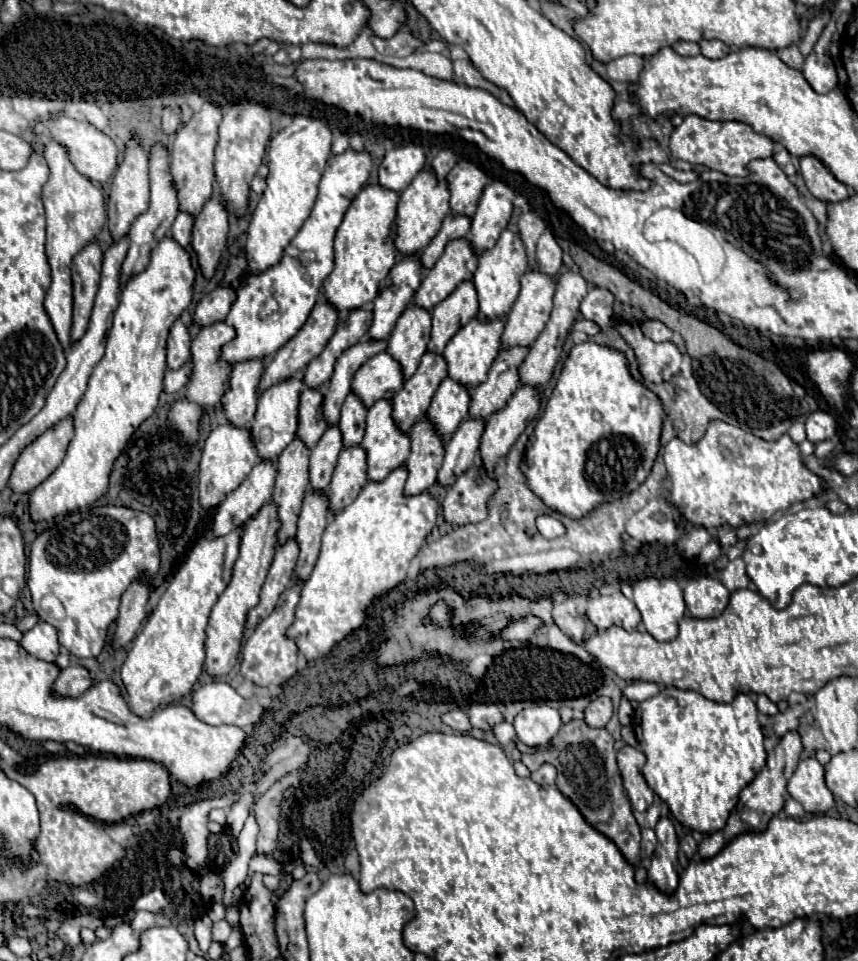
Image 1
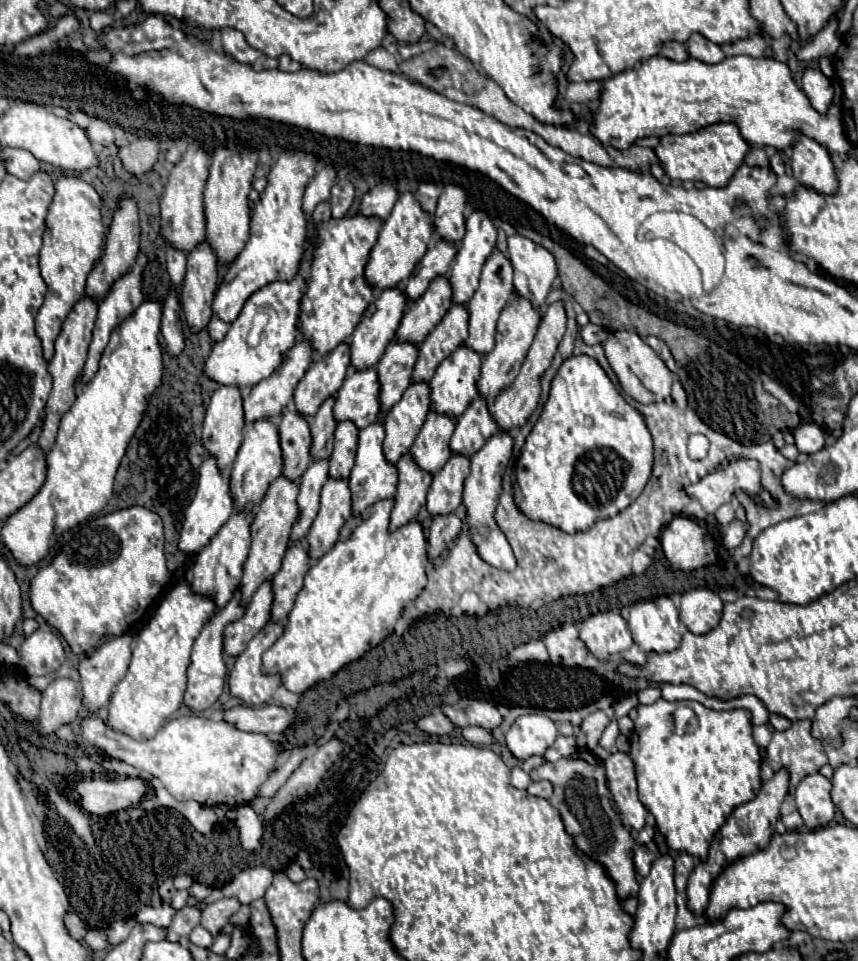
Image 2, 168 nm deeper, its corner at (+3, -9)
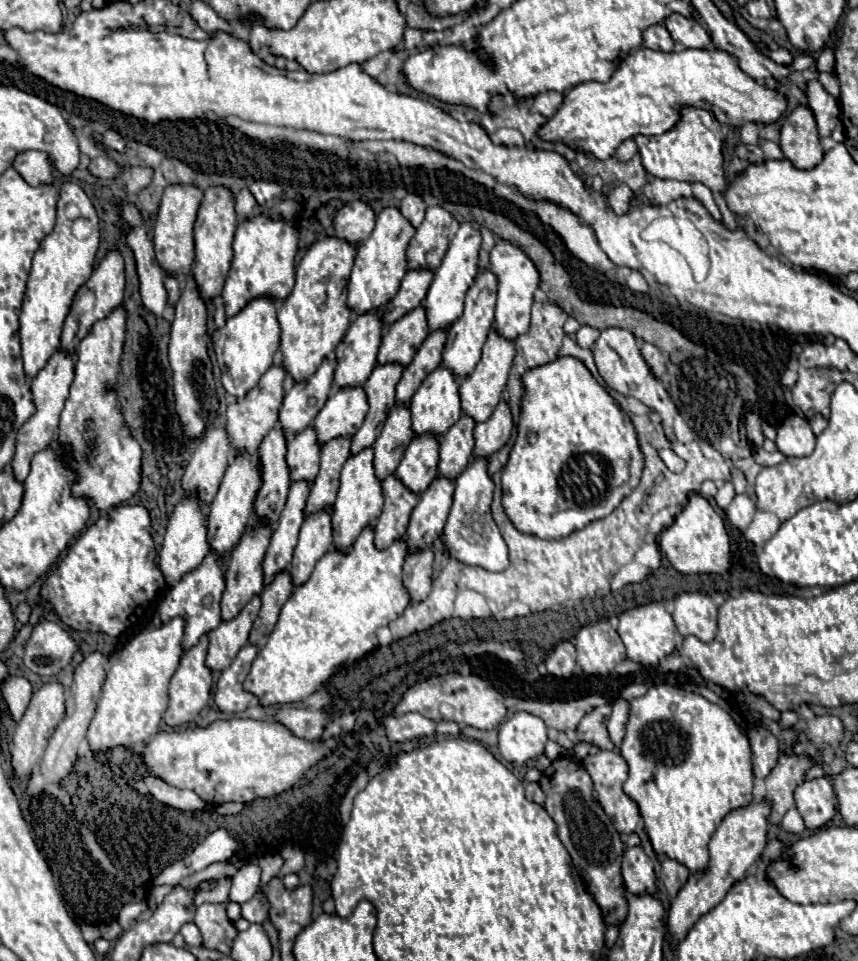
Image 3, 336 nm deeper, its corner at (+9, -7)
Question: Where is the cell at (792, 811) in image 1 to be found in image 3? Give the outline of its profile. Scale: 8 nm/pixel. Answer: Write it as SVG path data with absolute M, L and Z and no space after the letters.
M790 808L786 814L784 814L784 818L782 818L782 824L780 824L786 832L792 832L792 834L806 834L806 826L804 826L804 820L802 820L802 816L798 814L798 810L796 808Z

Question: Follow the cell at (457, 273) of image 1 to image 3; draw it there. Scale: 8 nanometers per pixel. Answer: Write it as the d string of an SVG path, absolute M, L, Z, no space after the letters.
M416 308L396 320L386 334L382 336L382 344L378 350L378 364L400 364L408 366L428 336L428 326L426 326L426 314L424 308Z

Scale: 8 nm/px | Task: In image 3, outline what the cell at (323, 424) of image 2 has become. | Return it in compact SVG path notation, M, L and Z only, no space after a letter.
M306 428L304 432L296 434L294 440L288 442L286 464L290 470L290 480L306 480L308 484L314 482L320 466L320 446L316 442L314 428Z

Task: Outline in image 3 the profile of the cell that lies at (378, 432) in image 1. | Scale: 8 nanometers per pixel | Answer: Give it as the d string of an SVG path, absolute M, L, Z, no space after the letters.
M372 448L362 450L356 456L350 456L348 462L342 468L342 476L340 476L340 490L338 490L338 498L334 502L334 510L332 510L332 544L334 548L340 548L340 552L348 552L348 548L352 548L352 540L356 540L356 536L366 528L376 524L380 512L382 512L382 484L374 474L374 466L372 466Z

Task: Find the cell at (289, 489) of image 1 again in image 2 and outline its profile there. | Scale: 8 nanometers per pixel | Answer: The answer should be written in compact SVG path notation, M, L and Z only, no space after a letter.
M278 476L266 496L262 498L260 506L258 506L258 516L254 512L254 522L252 522L252 546L250 546L250 554L248 560L244 562L244 578L242 578L242 604L248 604L252 594L258 590L258 586L264 580L274 578L274 574L280 570L282 566L282 558L286 554L288 542L290 542L290 526L294 524L294 518L298 518L298 482L286 478L286 476Z

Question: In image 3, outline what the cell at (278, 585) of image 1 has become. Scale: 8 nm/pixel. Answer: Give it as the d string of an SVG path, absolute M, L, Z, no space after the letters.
M254 596L246 608L230 622L222 622L216 630L208 634L208 656L206 666L212 672L222 672L232 664L236 652L248 642L248 634L252 628L252 622L256 620L260 610L260 596Z

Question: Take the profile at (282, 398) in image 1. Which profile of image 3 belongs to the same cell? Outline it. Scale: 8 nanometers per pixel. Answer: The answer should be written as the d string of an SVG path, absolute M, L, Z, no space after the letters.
M236 454L234 460L230 462L220 490L214 498L214 502L210 504L210 512L206 518L206 528L208 528L208 546L214 552L224 552L230 554L230 550L238 544L240 536L244 534L252 514L254 514L254 498L256 492L260 488L260 466L256 458L250 458L246 454Z

